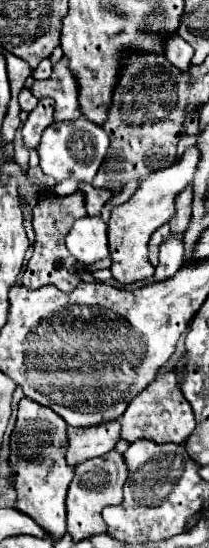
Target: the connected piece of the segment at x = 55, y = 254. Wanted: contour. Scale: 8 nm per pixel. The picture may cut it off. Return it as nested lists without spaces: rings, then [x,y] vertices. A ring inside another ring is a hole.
[[[81,190],[69,194],[69,196],[57,196],[57,198],[43,198],[33,208],[33,228],[35,228],[35,244],[33,244],[33,256],[27,264],[27,270],[21,278],[21,284],[25,288],[41,288],[45,284],[57,286],[61,292],[71,292],[81,282],[81,270],[83,266],[69,256],[69,250],[65,248],[65,236],[69,234],[69,228],[75,220],[85,218],[85,194]]]

